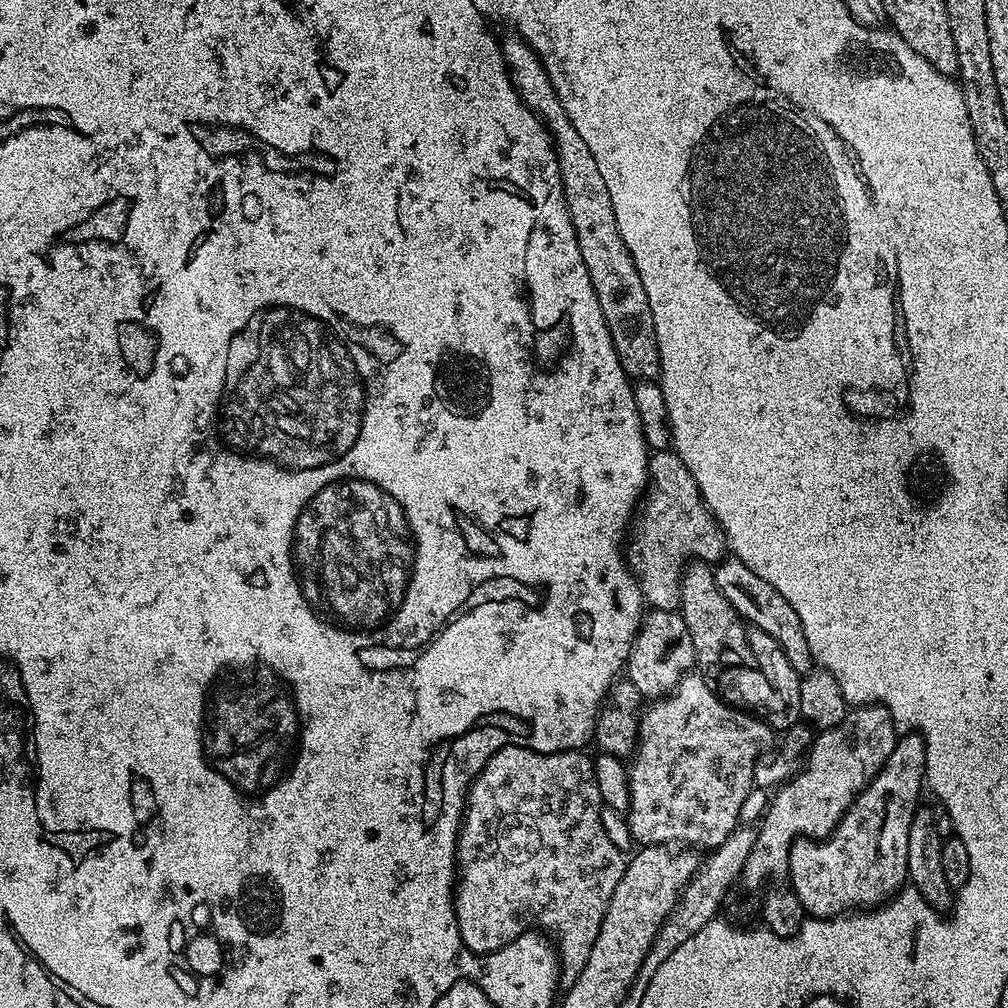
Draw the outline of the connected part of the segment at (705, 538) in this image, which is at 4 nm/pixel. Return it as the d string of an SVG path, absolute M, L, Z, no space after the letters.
M669 450L652 452L649 455L646 504L647 500L648 509L644 513L643 511L639 513L641 516L640 525L636 528L636 541L633 542L632 549L627 549L626 559L628 567L632 569L632 575L640 584L645 605L649 609L657 608L675 612L680 606L680 573L685 563L691 560L719 561L726 552L724 531L721 530L719 522L713 518L711 510L704 505L690 470L686 470L686 466L680 461L676 452Z

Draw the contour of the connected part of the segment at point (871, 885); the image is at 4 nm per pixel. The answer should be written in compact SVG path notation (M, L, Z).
M912 730L904 735L901 735L899 739L897 739L896 745L894 746L894 754L890 754L890 758L886 758L882 770L878 770L876 777L868 782L868 786L862 789L855 800L852 801L852 805L844 811L844 817L838 822L838 826L835 830L822 840L798 839L793 842L792 849L788 851L788 870L786 876L787 879L792 879L792 881L790 881L791 890L794 894L798 894L798 902L802 902L805 913L807 913L809 917L817 920L829 920L831 916L842 916L851 913L853 910L875 908L883 904L885 900L891 900L901 888L905 887L908 879L908 871L906 870L906 846L910 842L910 822L914 818L918 805L921 803L920 791L925 791L926 788L926 777L924 774L926 770L926 746L919 732Z

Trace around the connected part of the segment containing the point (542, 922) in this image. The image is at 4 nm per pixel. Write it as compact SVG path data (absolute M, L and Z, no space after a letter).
M507 744L505 748L495 752L468 788L468 800L464 804L464 820L460 824L460 837L456 840L458 879L454 903L461 944L465 944L471 952L477 954L497 952L502 946L517 940L524 932L537 928L554 941L554 951L558 957L560 974L565 985L574 983L578 974L582 974L582 966L586 966L586 958L590 958L590 950L594 950L594 938L598 938L598 930L602 930L602 918L606 914L610 894L614 894L614 886L618 886L626 863L625 853L620 852L618 846L610 842L606 830L602 830L602 818L600 817L602 805L594 778L594 760L586 753L587 751L584 750L535 752L517 744Z

